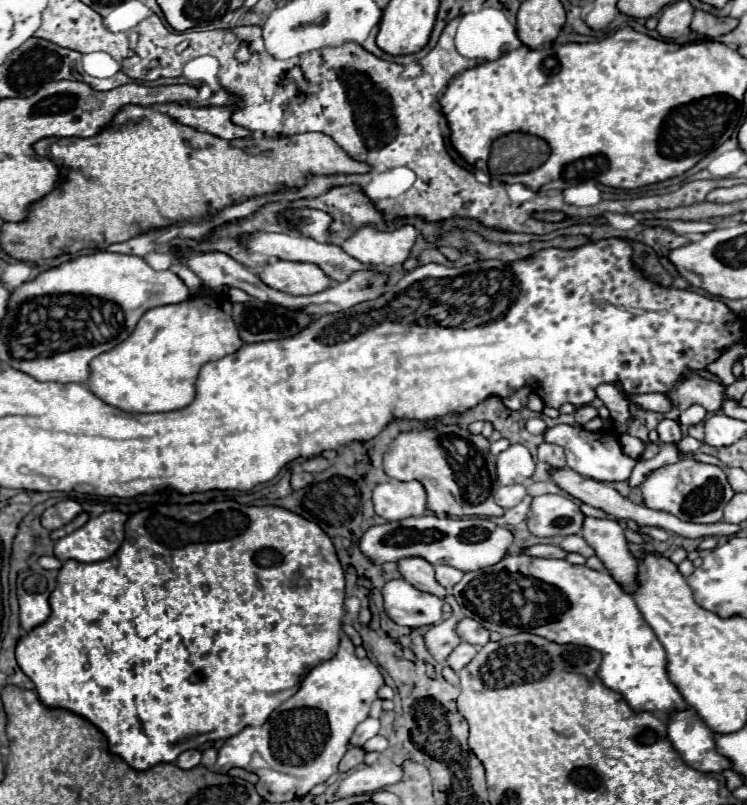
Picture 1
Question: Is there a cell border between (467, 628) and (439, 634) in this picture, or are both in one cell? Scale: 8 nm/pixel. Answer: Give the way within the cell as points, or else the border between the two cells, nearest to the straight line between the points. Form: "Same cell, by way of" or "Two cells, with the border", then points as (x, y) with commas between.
Two cells, with the border (464, 641), (461, 638), (461, 636), (457, 634), (457, 624), (459, 624), (459, 622), (466, 615)

